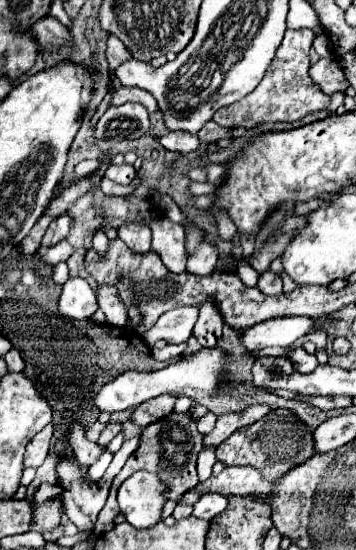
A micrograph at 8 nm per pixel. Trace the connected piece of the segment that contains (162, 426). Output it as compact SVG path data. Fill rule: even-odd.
M173 412L171 416L167 416L167 420L159 420L155 424L149 424L147 428L143 428L139 448L129 456L129 460L123 466L123 470L113 478L113 484L111 484L105 506L98 515L94 532L107 532L114 527L114 519L120 514L116 498L118 488L123 480L127 480L137 470L149 470L149 472L155 472L155 474L163 476L163 480L171 480L171 496L169 496L169 500L175 500L175 502L185 492L195 488L199 484L195 462L197 462L197 454L201 452L201 448L203 448L203 436L197 432L195 420L189 414Z

